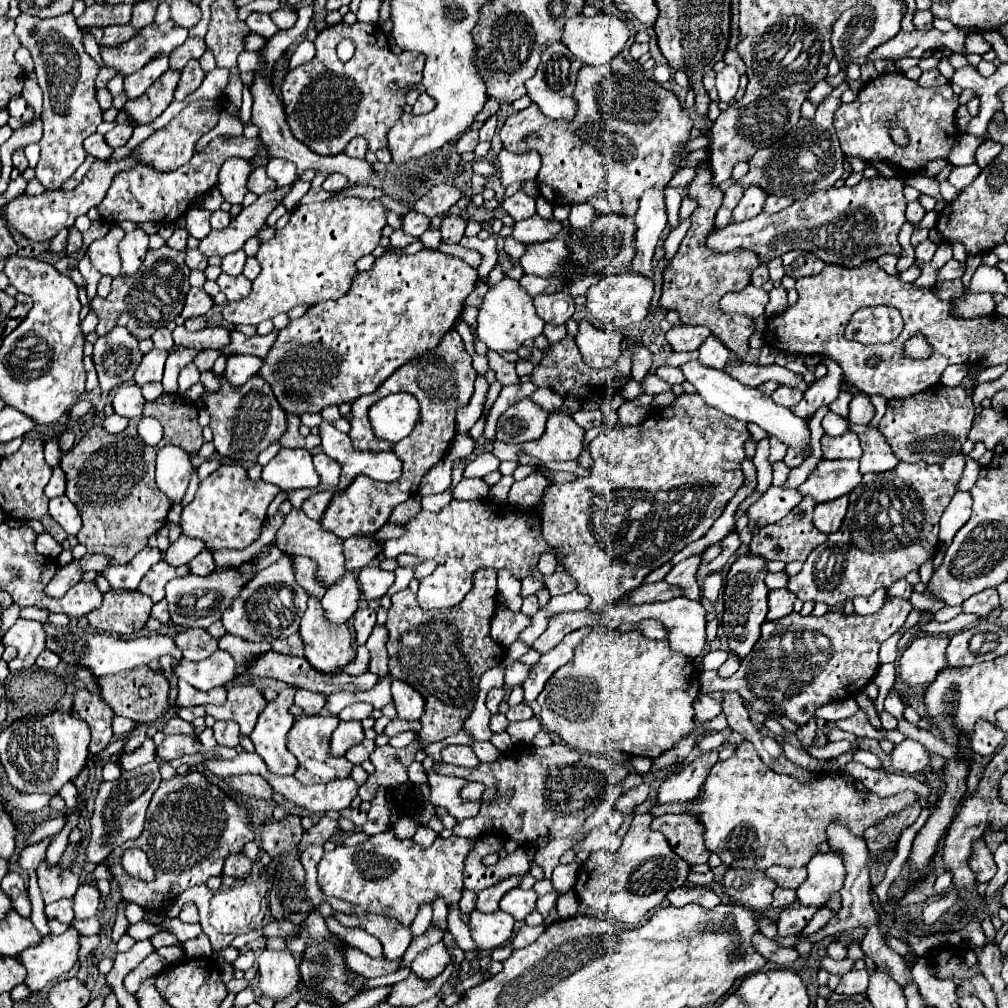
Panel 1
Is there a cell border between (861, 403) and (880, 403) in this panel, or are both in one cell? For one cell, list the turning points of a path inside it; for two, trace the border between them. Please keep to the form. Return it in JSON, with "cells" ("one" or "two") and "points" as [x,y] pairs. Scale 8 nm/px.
{"cells":"two","points":[[869,397],[870,401],[872,402],[875,408],[875,416],[873,420],[871,420],[869,425]]}

